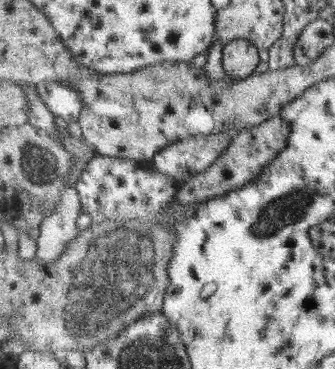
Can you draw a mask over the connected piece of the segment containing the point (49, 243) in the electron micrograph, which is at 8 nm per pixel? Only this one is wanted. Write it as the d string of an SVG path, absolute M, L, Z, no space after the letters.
M70 179L52 216L44 218L44 224L36 240L36 257L44 266L56 262L62 254L69 253L68 244L71 244L80 232L78 229L80 211L82 211L80 194L75 180Z

